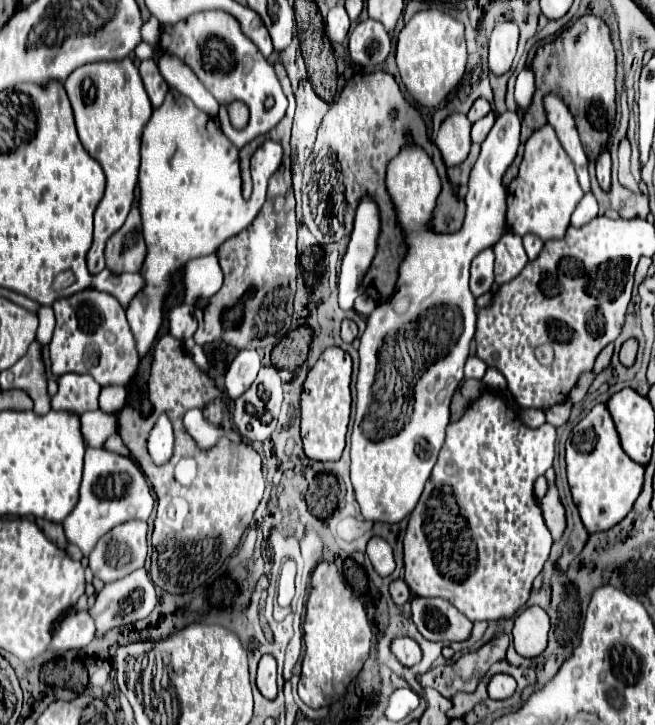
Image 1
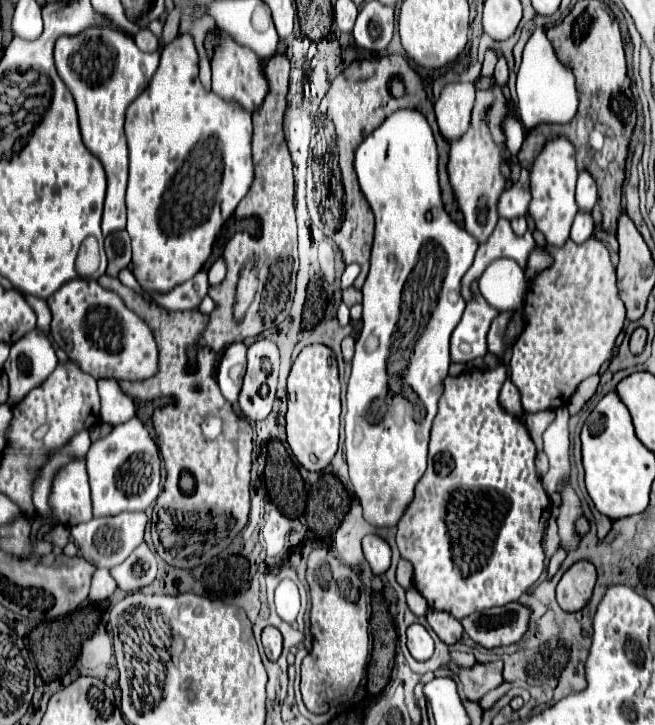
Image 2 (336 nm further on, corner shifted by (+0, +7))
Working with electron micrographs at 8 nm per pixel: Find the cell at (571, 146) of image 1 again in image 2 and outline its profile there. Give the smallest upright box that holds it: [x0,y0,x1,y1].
[576,170,596,212]

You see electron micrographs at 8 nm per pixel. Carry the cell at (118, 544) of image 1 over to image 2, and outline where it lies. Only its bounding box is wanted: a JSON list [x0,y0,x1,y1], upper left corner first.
[70,512,146,568]

